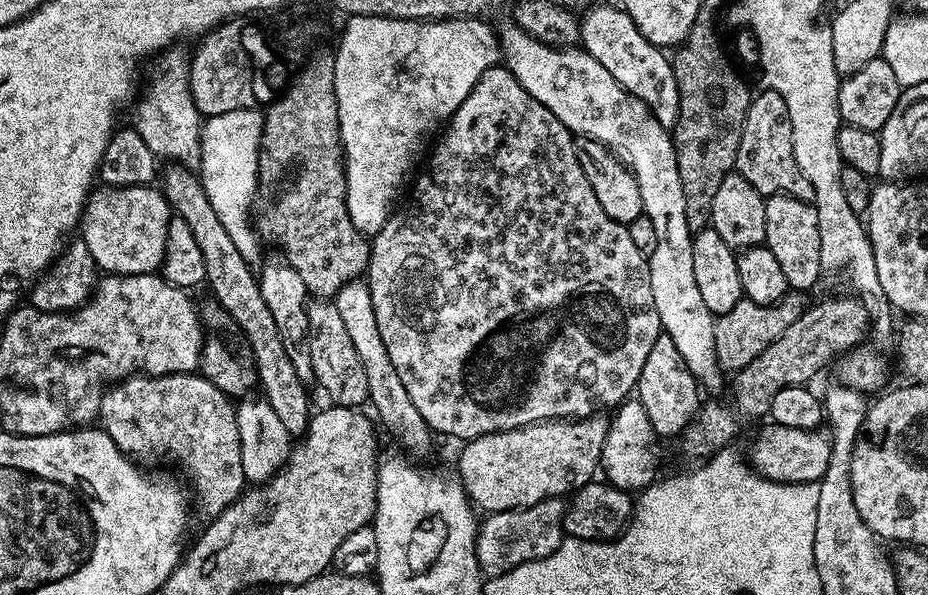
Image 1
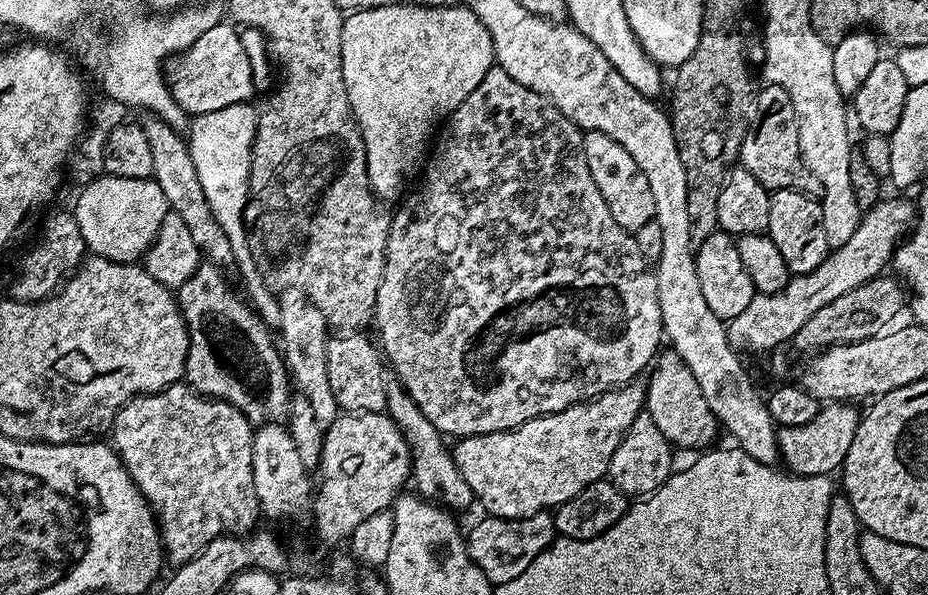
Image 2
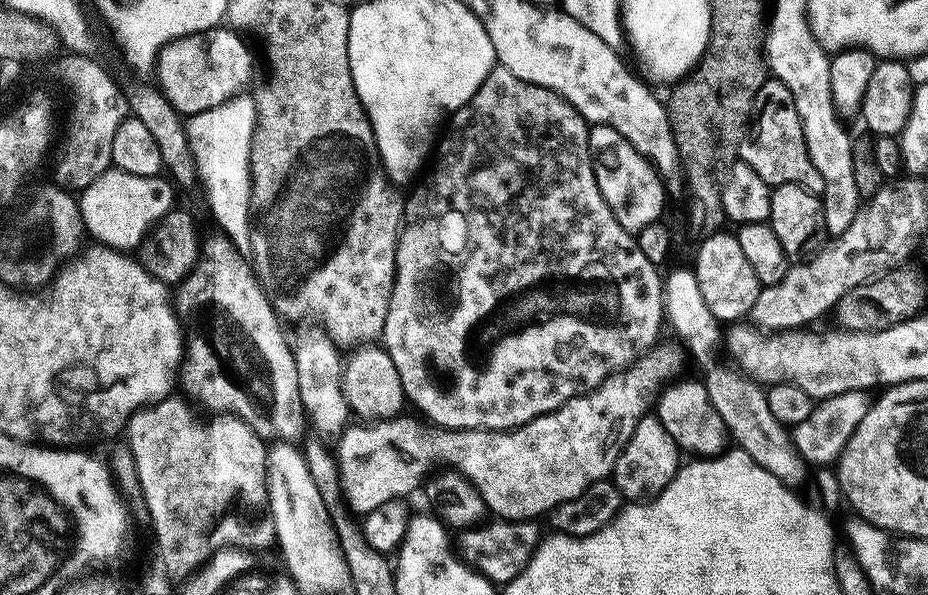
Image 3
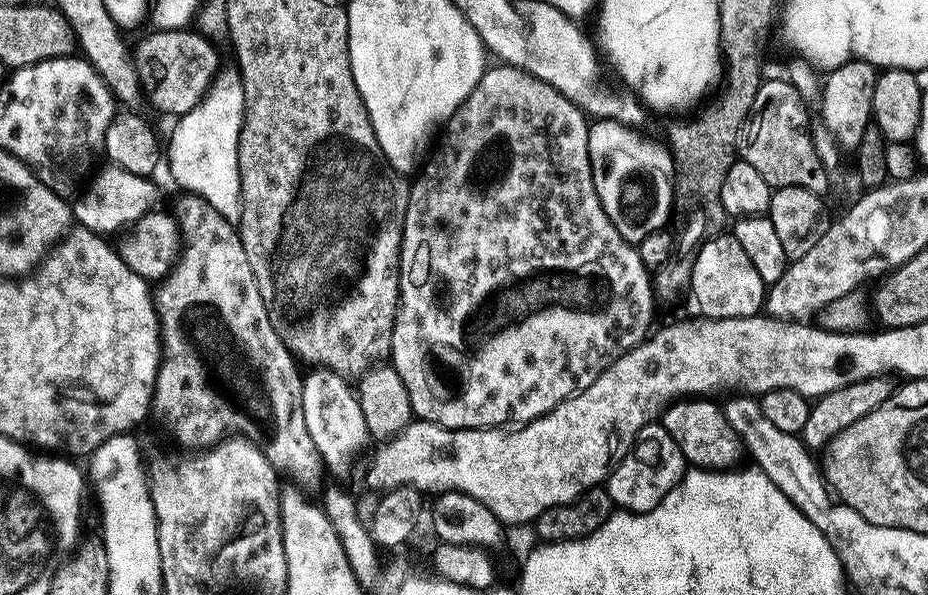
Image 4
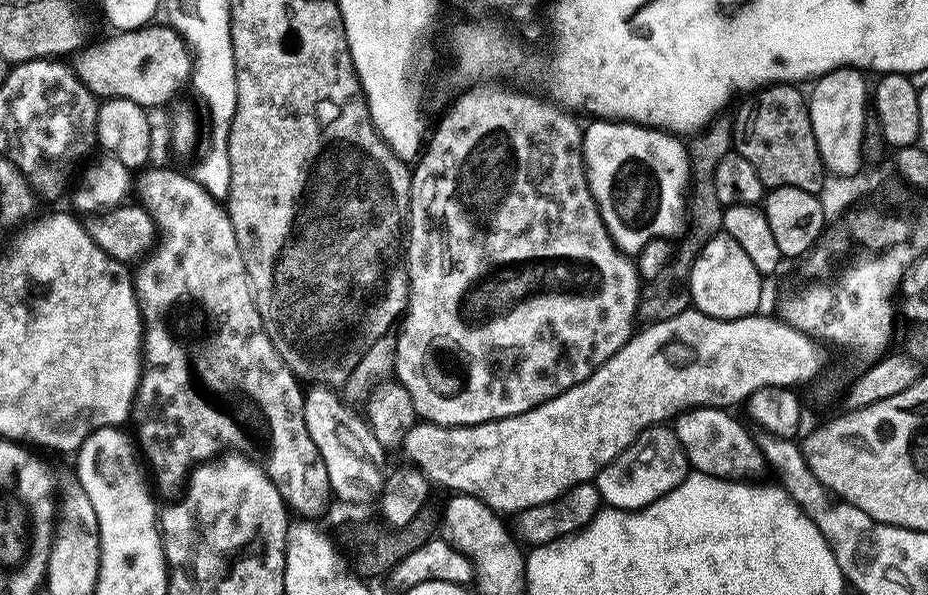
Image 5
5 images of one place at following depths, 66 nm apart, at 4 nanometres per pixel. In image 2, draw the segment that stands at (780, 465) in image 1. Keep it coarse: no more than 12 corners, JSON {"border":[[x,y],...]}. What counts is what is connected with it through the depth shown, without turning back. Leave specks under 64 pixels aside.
{"border":[[828,402],[802,426],[780,428],[797,476],[828,476],[854,442],[861,413]]}

